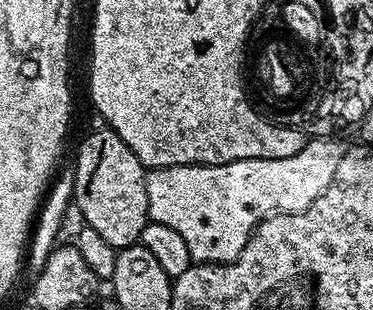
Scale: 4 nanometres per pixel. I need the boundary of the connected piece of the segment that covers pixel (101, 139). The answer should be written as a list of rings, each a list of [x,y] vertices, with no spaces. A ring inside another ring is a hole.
[[[100,126],[80,144],[80,153],[74,162],[76,181],[73,184],[74,208],[80,211],[83,223],[98,230],[106,242],[116,249],[128,248],[139,241],[142,230],[150,223],[146,178],[148,172],[136,157],[134,150],[122,142],[118,133],[110,127]]]

